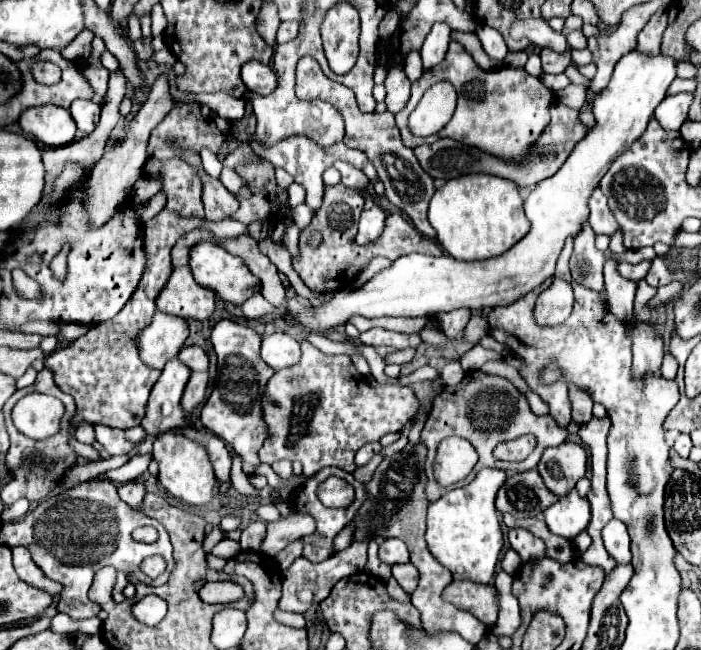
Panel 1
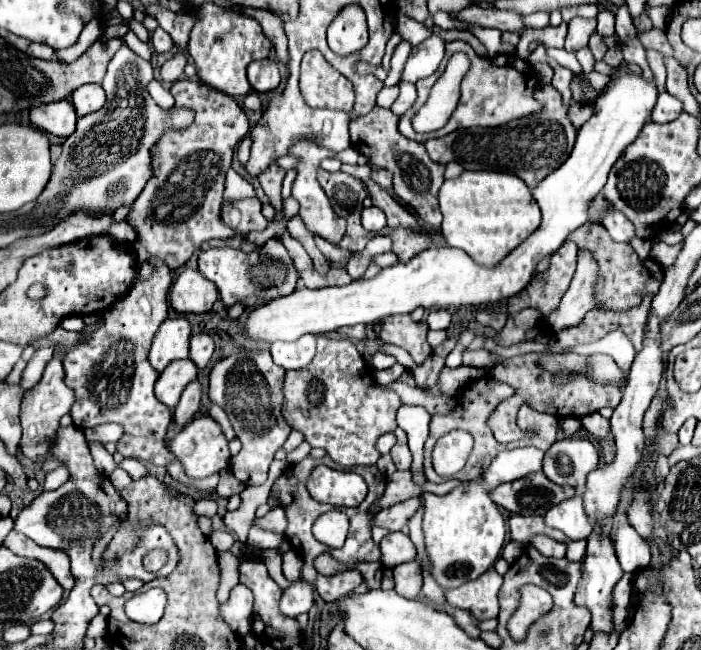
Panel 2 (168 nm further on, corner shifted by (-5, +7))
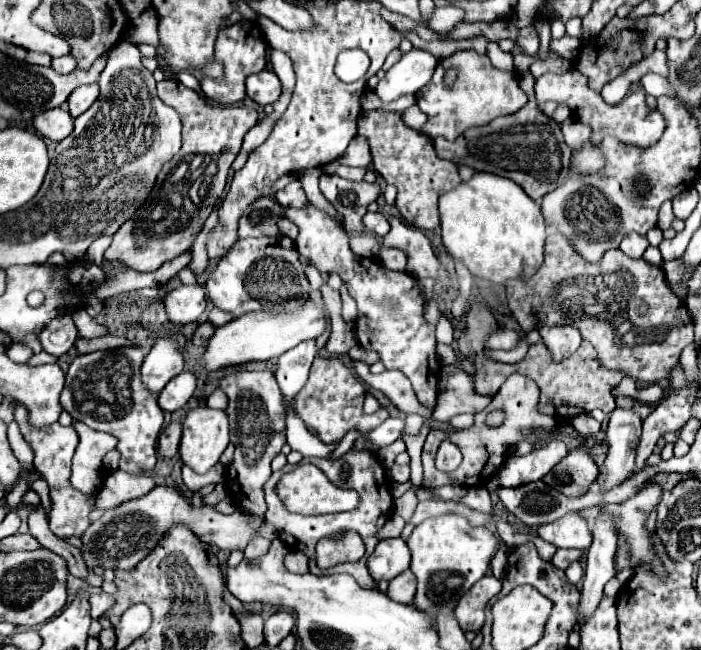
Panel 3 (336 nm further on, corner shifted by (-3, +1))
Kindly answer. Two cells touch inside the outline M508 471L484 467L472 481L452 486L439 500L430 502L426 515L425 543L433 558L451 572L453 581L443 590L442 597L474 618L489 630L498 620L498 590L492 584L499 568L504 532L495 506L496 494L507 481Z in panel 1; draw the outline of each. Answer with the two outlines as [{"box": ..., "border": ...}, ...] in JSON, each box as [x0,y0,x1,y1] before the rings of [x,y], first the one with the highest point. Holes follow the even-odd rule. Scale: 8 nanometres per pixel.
[{"box":[425,467,508,584],"border":[[[484,467],[472,481],[452,486],[439,500],[430,502],[426,515],[425,543],[433,558],[451,572],[453,581],[490,584],[499,568],[504,532],[495,506],[496,494],[507,481],[508,471]]]},{"box":[442,580,498,630],"border":[[[470,580],[451,581],[443,590],[442,597],[474,618],[480,620],[489,630],[498,620],[498,590],[494,584],[476,584]]]}]

